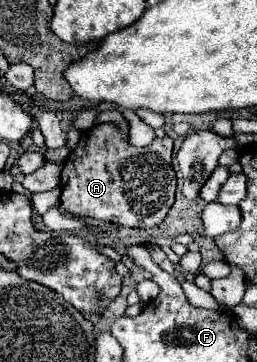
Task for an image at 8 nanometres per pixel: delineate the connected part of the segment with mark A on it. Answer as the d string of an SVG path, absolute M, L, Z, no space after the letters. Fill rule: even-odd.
M96 124L86 130L62 168L60 206L72 216L88 216L118 226L154 228L162 224L174 204L176 174L172 168L170 136L154 138L148 148L134 148L126 142L116 124Z

